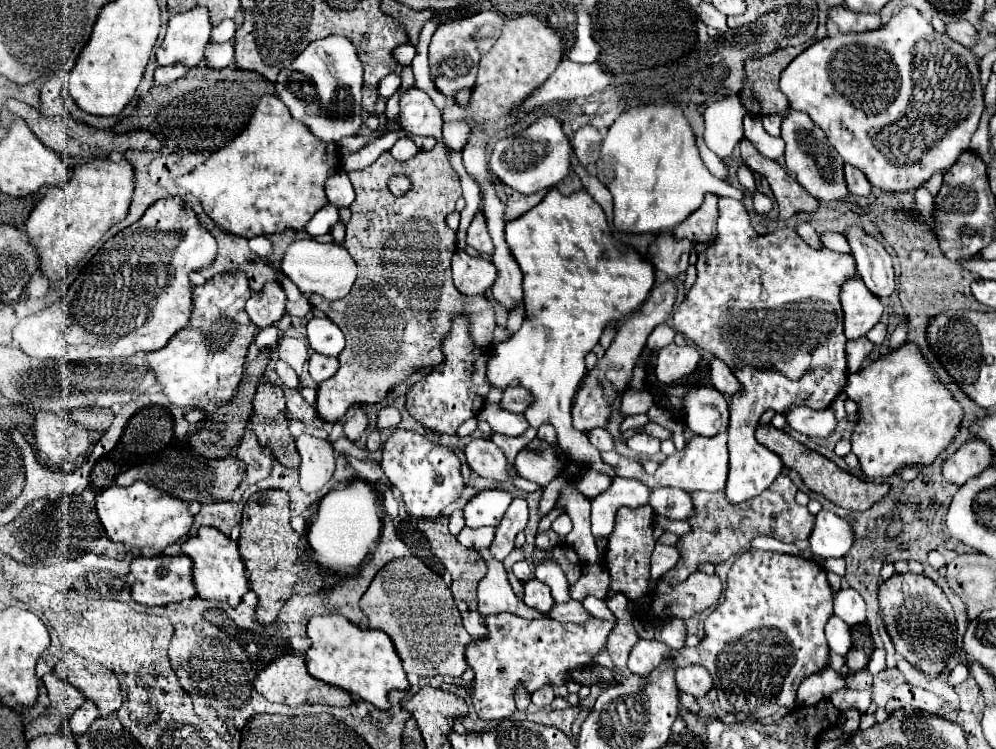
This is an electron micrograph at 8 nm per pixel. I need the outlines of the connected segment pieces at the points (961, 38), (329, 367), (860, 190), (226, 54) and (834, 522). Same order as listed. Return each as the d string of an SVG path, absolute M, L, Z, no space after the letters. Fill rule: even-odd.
M948 21L946 23L946 35L964 47L972 47L976 43L976 29L968 21Z
M312 353L310 357L310 377L316 383L322 383L326 379L330 379L338 369L338 359L336 357L326 357L320 353Z
M844 165L844 177L846 177L846 183L848 183L848 191L852 195L860 195L860 197L868 197L870 195L870 183L866 179L866 175L852 167L852 165Z
M232 41L226 43L208 43L204 51L206 63L212 69L222 69L222 67L232 67L234 65L234 45Z
M820 511L810 535L810 551L818 561L844 557L854 545L852 525L832 511Z

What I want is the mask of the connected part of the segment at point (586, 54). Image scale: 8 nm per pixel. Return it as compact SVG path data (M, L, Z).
M578 5L578 25L576 43L568 51L568 59L576 63L592 63L600 57L600 45L592 39L592 17L584 5Z

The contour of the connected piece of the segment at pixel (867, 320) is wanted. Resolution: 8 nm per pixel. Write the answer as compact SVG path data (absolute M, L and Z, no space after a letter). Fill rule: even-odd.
M850 279L842 285L840 293L842 309L844 309L844 331L848 339L866 337L868 331L880 321L882 317L882 303L874 297L862 279Z

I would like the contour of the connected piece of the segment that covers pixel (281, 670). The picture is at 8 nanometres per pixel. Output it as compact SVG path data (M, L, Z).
M286 653L278 659L274 659L264 671L260 671L254 679L254 687L260 695L264 695L268 701L274 703L286 703L286 705L302 705L302 703L324 703L334 707L348 707L352 705L350 693L342 693L342 689L334 689L332 685L322 685L320 681L314 681L310 673L306 673L306 665L302 665L304 653Z

